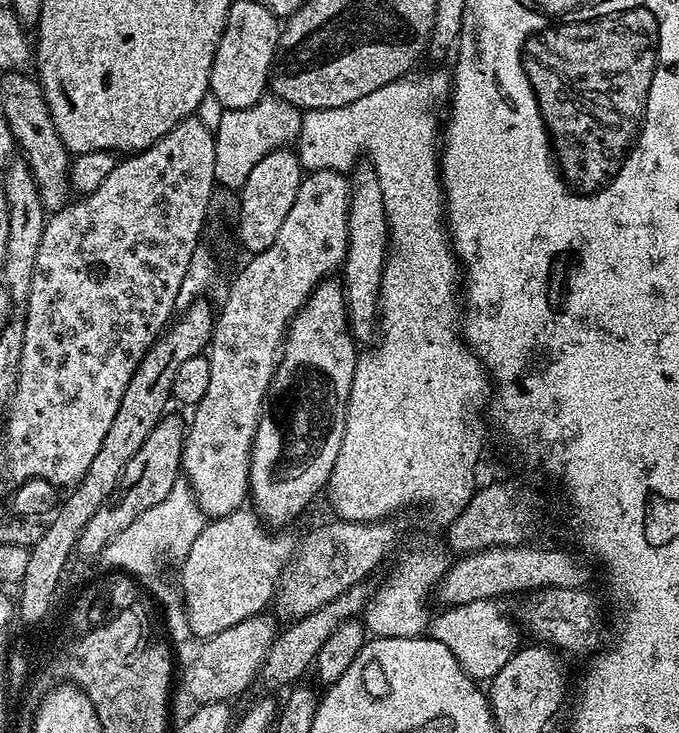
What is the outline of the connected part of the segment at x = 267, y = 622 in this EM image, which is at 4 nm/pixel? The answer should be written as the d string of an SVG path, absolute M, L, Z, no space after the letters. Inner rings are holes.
M251 616L238 622L238 626L230 626L230 630L222 630L201 643L204 645L197 650L196 657L184 672L184 688L190 699L196 700L197 705L232 702L252 683L257 683L260 667L266 662L268 651L278 635L277 621L269 616Z

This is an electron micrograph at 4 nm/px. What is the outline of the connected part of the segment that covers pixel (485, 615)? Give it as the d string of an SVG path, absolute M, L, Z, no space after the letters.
M495 600L453 604L440 610L444 612L438 613L437 616L435 613L431 617L431 639L442 642L442 646L446 646L450 654L454 654L458 666L471 680L491 682L494 674L498 674L498 670L502 670L502 666L510 662L516 649L521 647L521 633L513 617L504 613L502 605L503 603Z

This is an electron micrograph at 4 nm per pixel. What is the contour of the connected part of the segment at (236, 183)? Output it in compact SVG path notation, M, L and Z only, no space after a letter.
M265 94L249 108L226 108L219 114L220 121L214 124L214 174L221 189L243 188L246 178L250 178L250 170L275 148L285 147L298 132L297 108L271 94Z

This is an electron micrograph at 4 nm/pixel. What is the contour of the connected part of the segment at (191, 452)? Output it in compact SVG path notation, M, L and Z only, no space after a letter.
M324 168L301 179L298 198L290 206L290 214L282 221L282 230L266 250L255 253L252 260L236 276L232 293L224 300L224 313L216 317L216 328L212 331L210 351L210 386L202 398L191 409L192 420L187 421L182 450L182 476L192 488L198 506L205 517L225 516L245 507L248 495L248 471L250 454L256 428L260 425L260 414L266 407L266 397L272 387L272 375L280 363L284 338L288 334L288 323L310 298L310 294L321 280L327 280L332 272L344 263L348 248L348 202L350 180L340 172Z

